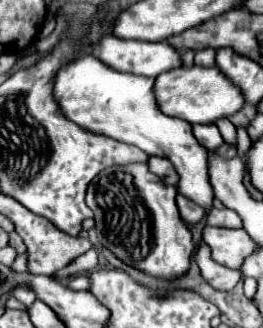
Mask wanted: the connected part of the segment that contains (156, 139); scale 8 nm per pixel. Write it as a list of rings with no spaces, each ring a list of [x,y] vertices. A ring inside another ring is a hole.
[[[82,55],[62,65],[54,75],[52,85],[54,99],[66,119],[94,135],[106,135],[116,141],[136,145],[148,155],[162,155],[170,159],[180,175],[178,193],[204,209],[212,209],[214,191],[209,181],[206,149],[194,139],[190,123],[158,111],[152,93],[154,79],[134,73],[118,73],[92,55]]]

